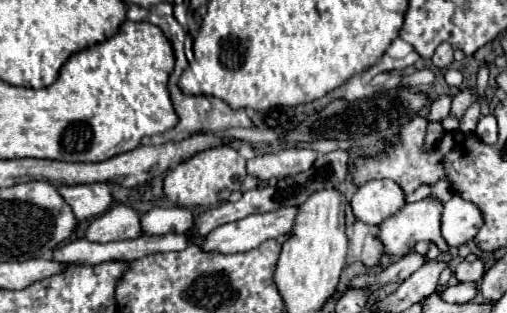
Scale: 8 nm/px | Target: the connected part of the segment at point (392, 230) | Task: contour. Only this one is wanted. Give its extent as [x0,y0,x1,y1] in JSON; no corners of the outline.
[379,195,449,257]

